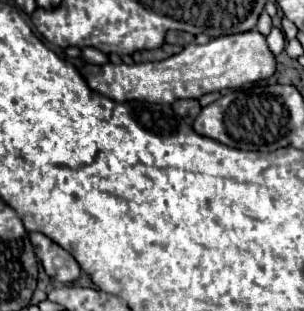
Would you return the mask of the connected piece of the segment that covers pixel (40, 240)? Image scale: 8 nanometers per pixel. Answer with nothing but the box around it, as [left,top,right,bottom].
[30,233,80,283]

